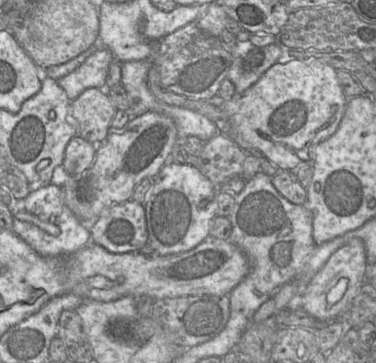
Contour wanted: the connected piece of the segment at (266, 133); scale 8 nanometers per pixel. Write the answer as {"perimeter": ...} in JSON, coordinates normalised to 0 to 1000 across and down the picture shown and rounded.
{"perimeter":[[[755,157],[721,182],[644,262],[582,278],[646,388],[689,413],[742,468],[787,468],[803,449],[832,449],[838,402],[896,355],[920,300],[923,270],[902,229],[894,190],[835,157],[790,163]]]}

